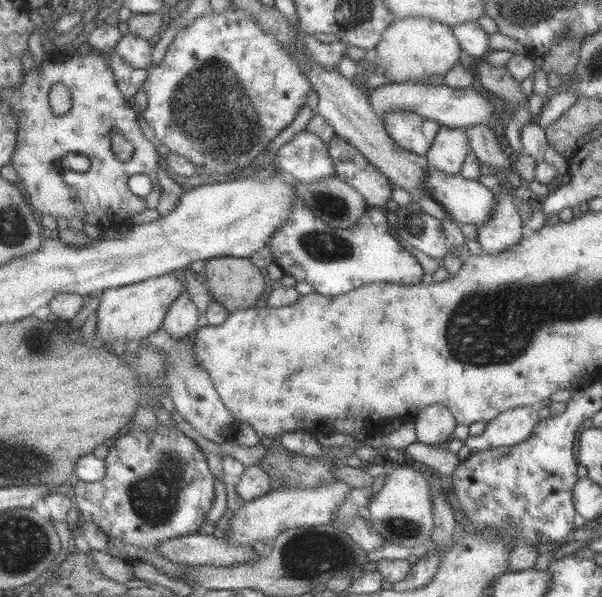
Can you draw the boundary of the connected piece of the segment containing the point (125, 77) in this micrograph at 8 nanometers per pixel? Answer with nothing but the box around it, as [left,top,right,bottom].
[109,51,152,103]

